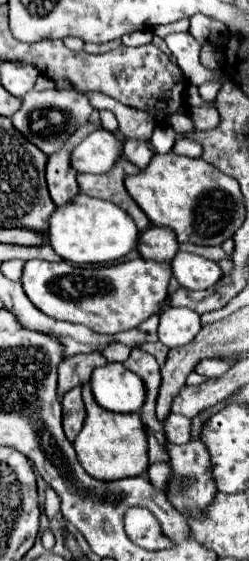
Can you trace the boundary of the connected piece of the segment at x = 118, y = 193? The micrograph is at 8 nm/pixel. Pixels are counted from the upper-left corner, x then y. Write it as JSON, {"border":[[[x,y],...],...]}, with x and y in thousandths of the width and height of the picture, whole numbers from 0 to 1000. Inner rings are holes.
{"border":[[[482,282],[474,296],[458,296],[458,303],[442,303],[442,310],[313,310],[313,328],[337,346],[353,346],[369,353],[410,353],[410,357],[458,360],[466,367],[506,374],[538,389],[554,410],[570,414],[602,403],[602,392],[498,335],[498,317],[522,310],[554,310],[554,307],[562,303],[546,296],[522,296],[522,289],[490,289],[490,282]]]}

